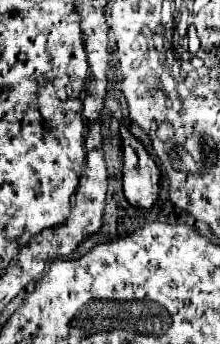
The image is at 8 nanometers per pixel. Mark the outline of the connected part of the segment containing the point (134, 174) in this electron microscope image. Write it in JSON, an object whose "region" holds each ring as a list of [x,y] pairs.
{"region":[[[121,132],[123,190],[127,200],[139,208],[151,208],[159,194],[159,168],[145,146],[129,132]]]}

